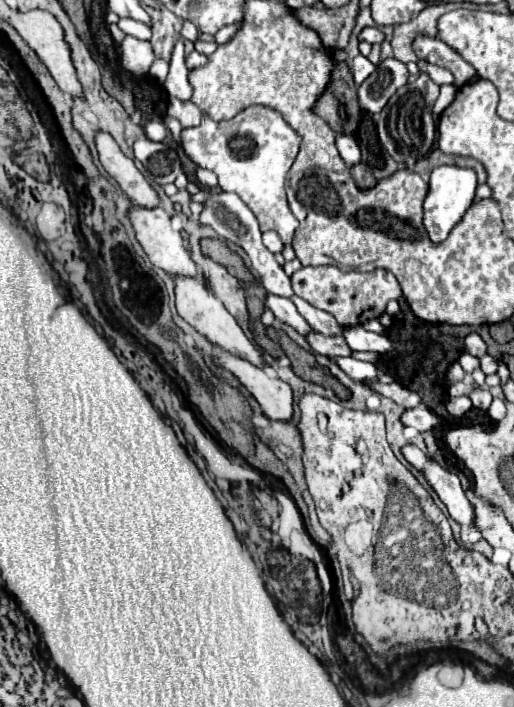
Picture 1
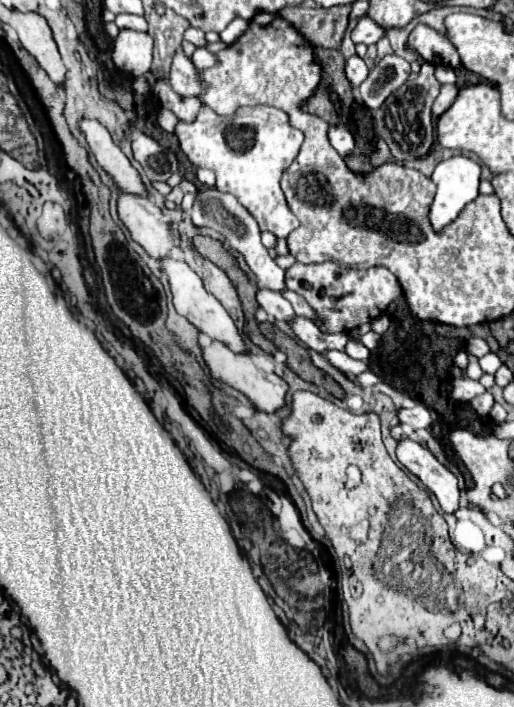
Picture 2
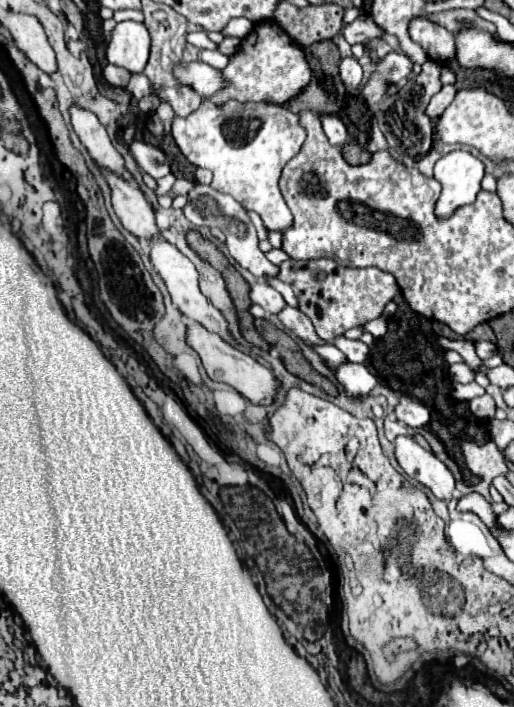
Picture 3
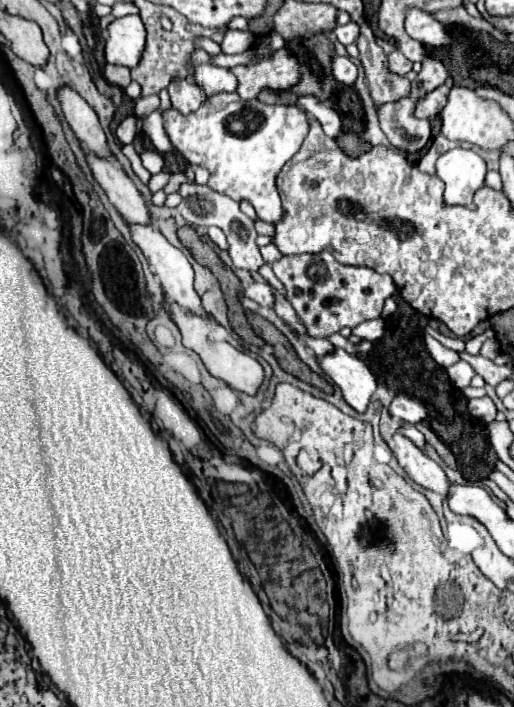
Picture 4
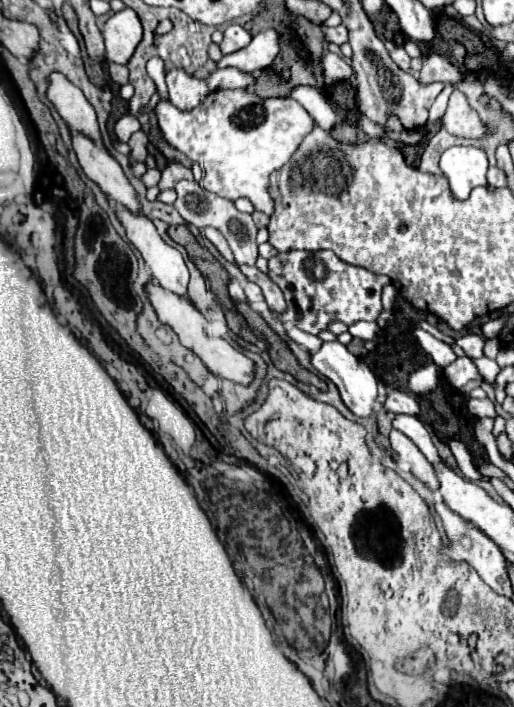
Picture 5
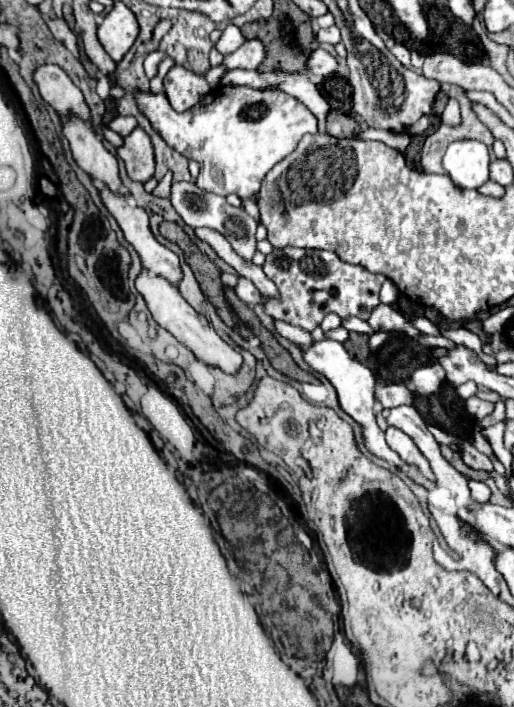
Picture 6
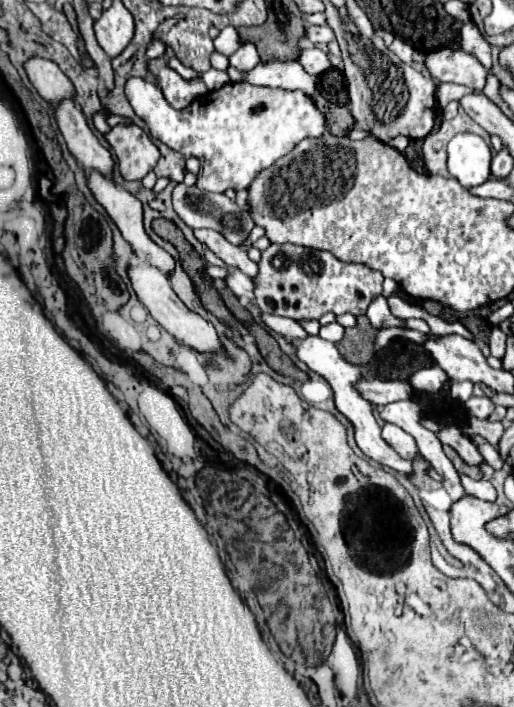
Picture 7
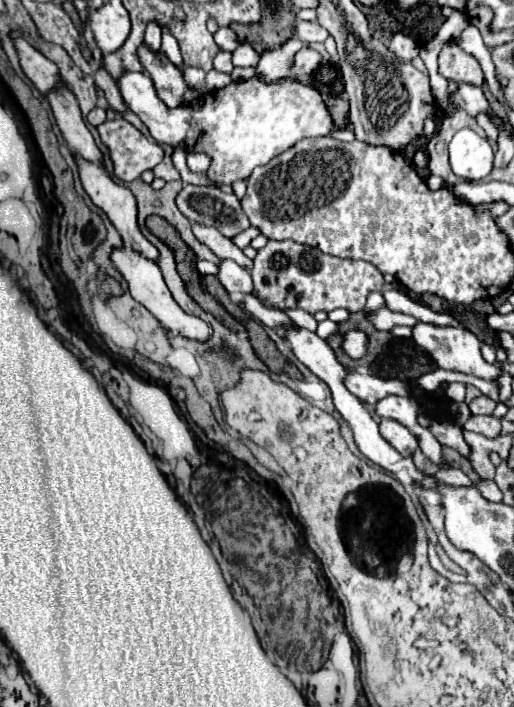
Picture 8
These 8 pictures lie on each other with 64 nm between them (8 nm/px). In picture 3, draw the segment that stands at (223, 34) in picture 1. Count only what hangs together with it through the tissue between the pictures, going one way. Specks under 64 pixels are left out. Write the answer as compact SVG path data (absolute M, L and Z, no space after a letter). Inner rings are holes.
M232 18L228 26L222 30L222 34L232 36L232 38L244 38L252 30L252 26L254 24L248 18Z

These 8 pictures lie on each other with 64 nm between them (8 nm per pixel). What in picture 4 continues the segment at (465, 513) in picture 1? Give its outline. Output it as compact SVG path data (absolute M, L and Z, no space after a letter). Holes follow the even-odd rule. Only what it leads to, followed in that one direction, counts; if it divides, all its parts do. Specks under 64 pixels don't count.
M394 434L394 456L398 458L398 464L404 468L404 472L420 486L448 496L450 480L442 466L436 460L430 460L412 440L408 440L404 434Z

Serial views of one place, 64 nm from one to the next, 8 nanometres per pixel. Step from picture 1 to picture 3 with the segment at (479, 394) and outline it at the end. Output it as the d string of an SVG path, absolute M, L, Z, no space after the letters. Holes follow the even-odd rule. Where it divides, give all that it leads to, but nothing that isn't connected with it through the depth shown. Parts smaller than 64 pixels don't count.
M484 394L480 398L474 398L470 402L470 410L476 418L482 418L482 420L492 420L494 418L494 412L496 412L496 404L494 404L494 398L490 394Z

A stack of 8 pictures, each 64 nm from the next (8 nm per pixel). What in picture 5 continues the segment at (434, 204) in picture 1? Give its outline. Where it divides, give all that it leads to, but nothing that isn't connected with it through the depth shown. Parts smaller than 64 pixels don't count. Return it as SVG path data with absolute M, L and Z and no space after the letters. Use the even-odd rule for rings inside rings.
M452 146L440 158L440 170L456 200L466 200L476 186L486 186L488 158L476 146Z

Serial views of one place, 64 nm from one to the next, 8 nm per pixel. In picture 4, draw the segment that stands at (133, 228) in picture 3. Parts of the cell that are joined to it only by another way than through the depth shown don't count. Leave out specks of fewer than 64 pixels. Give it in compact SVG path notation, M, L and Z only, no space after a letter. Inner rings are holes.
M86 152L86 158L94 172L94 178L104 188L112 206L124 218L124 222L128 226L150 224L150 212L148 212L146 200L142 198L134 182L126 176L126 172L122 172L122 166L118 164L118 160L98 158L88 152Z

